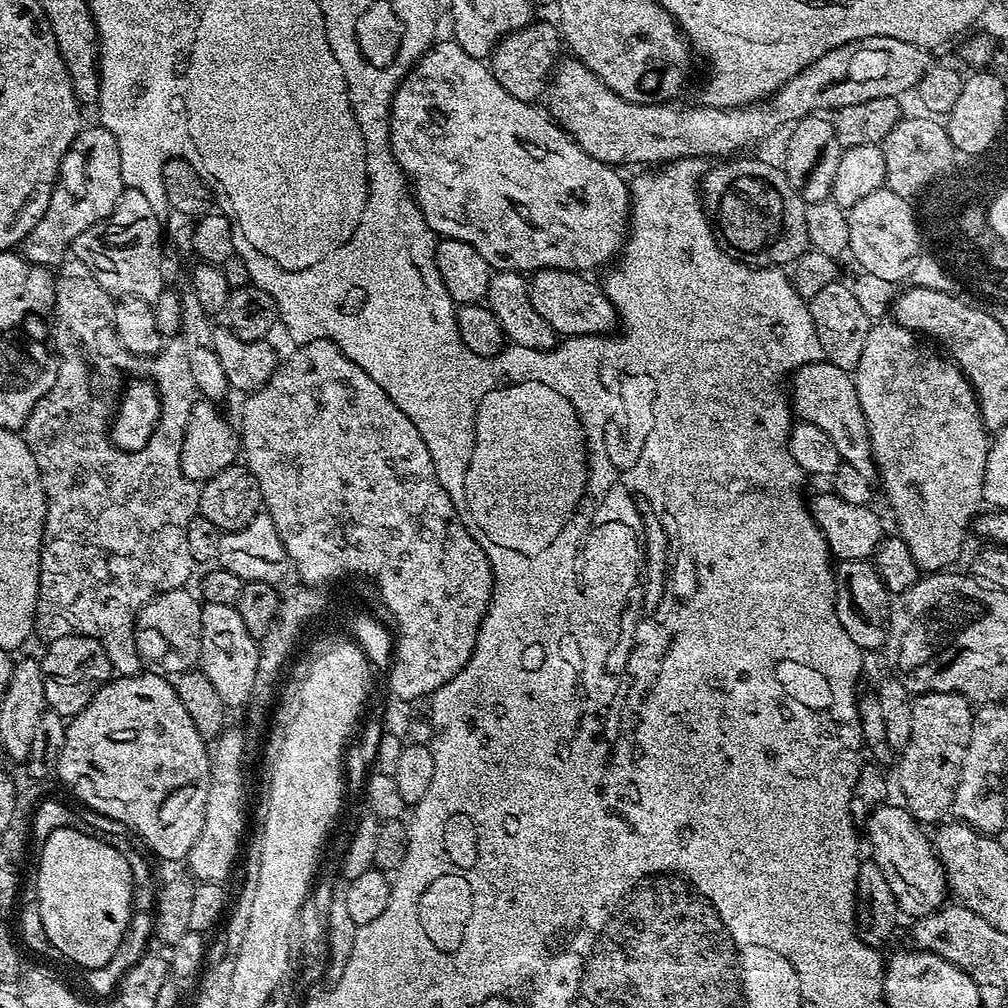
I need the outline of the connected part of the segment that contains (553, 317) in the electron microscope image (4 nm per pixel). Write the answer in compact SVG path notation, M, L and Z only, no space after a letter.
M542 268L531 273L528 285L530 302L534 302L534 310L550 322L557 337L598 336L611 333L617 327L616 307L597 281L595 284L584 276L587 275L566 268Z

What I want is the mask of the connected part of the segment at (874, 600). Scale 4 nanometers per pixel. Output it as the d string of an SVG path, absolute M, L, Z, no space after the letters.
M871 559L839 561L835 565L834 606L838 614L838 622L842 622L842 630L850 634L850 642L862 650L868 648L884 648L886 644L886 621L890 593L882 582L875 563Z

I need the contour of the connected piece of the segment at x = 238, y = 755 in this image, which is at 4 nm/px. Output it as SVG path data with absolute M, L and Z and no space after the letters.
M225 727L215 744L210 752L210 782L206 794L206 814L202 822L202 834L198 834L198 842L194 842L190 854L186 858L186 865L188 864L189 868L187 871L197 881L205 884L219 884L227 881L227 876L232 872L232 863L235 862L239 852L239 856L241 855L242 845L246 840L246 830L244 834L244 762L246 762L246 755L244 753L243 731L239 727Z

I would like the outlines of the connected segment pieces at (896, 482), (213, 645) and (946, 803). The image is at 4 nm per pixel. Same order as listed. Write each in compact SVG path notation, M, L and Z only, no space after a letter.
M895 322L873 323L872 329L866 334L866 346L862 346L862 358L858 358L858 366L854 373L858 402L862 402L862 414L866 414L866 426L872 443L872 453L876 458L879 483L884 483L884 496L892 507L892 516L896 519L895 531L910 546L910 554L914 554L914 562L920 567L921 573L939 572L953 567L952 564L960 556L964 548L964 539L973 527L974 521L984 504L982 482L986 474L986 454L990 443L990 433L984 427L984 419L980 413L980 404L976 401L976 392L968 377L961 372L957 364L952 363L947 355L939 351L931 352L926 345L920 344L921 337L910 328L904 328Z
M204 604L200 610L202 628L200 630L199 667L210 678L214 690L218 690L225 709L241 709L251 698L254 689L255 670L258 666L257 637L238 630L238 617L233 606L214 606Z
M921 692L913 699L910 714L910 742L899 749L896 780L907 808L921 826L939 825L952 811L954 790L958 790L958 774L962 774L962 758L970 742L974 715L973 705L960 692Z

